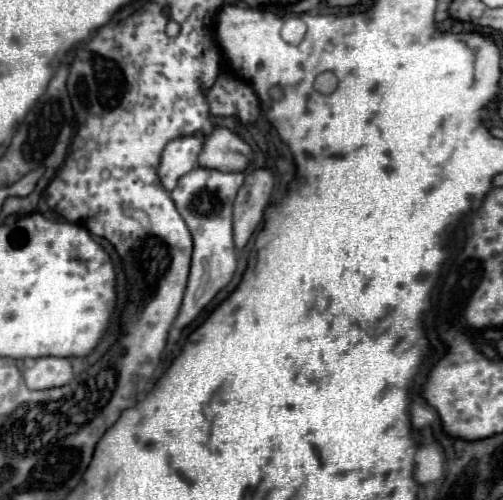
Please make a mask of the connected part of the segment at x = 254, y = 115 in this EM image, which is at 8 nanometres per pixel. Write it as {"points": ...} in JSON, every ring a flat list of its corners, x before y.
{"points":[[222,70,212,88,206,90,214,116,238,116,242,124,254,124,260,116,260,100,250,84,242,84,230,70]]}

